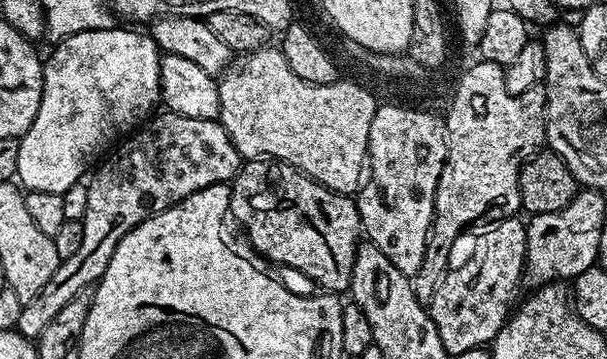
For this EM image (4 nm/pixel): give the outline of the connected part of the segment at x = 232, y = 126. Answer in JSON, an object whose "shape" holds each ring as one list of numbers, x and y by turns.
{"shape":[[264,45,255,51,244,51,232,58,217,83,218,122,227,130,237,153,244,160,270,157,305,172,310,179,316,179,331,191,354,196,361,186,361,176,365,171,369,125,373,125,377,99,361,84,350,83,347,77,329,85,313,85,309,81,301,81,301,77,289,69,289,61,285,61,282,50,278,46,271,46]]}

